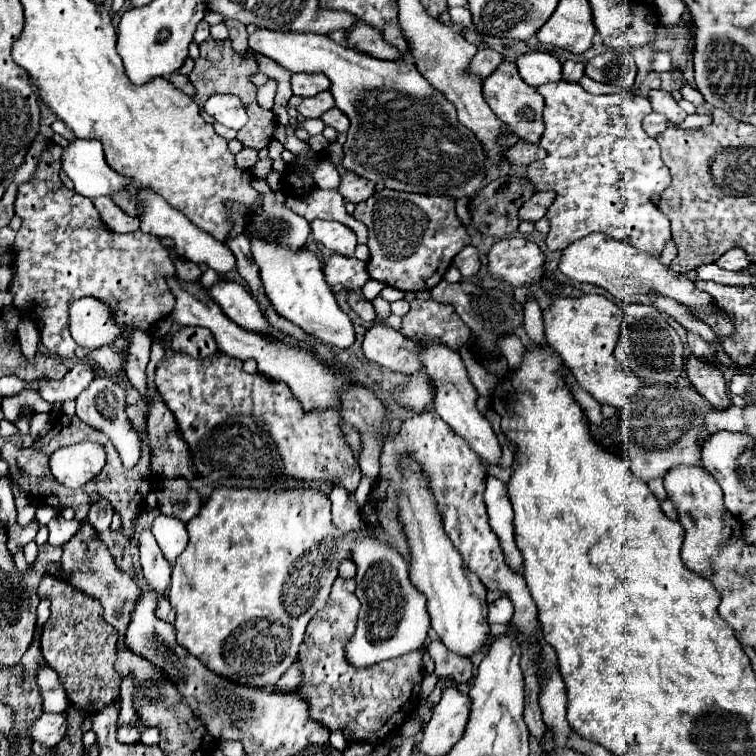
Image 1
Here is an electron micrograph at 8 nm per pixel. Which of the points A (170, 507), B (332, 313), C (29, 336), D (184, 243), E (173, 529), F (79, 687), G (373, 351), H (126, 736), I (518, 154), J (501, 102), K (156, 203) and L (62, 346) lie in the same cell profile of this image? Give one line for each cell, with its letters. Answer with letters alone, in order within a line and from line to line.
A
B
C
D K
E
F
G
H
I
J
L

